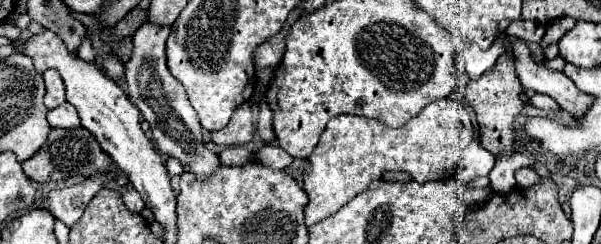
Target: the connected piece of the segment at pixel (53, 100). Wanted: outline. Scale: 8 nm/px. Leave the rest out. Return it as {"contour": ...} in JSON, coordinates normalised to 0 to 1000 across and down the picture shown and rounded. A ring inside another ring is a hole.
{"contour":[[[82,283],[72,299],[72,324],[75,324],[75,365],[78,365],[75,439],[92,447],[95,430],[108,422],[108,357],[105,357],[101,307],[92,283]]]}

